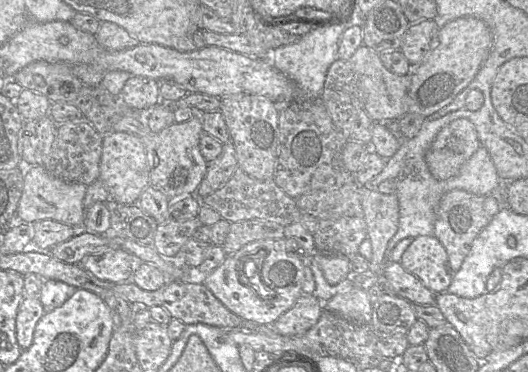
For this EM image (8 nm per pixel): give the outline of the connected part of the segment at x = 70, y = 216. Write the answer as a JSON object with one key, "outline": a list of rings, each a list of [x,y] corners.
{"outline":[[[29,166],[24,175],[23,191],[16,210],[16,221],[54,220],[73,226],[78,231],[83,230],[86,212],[83,200],[86,190],[86,185],[58,178],[50,174],[43,166]]]}

